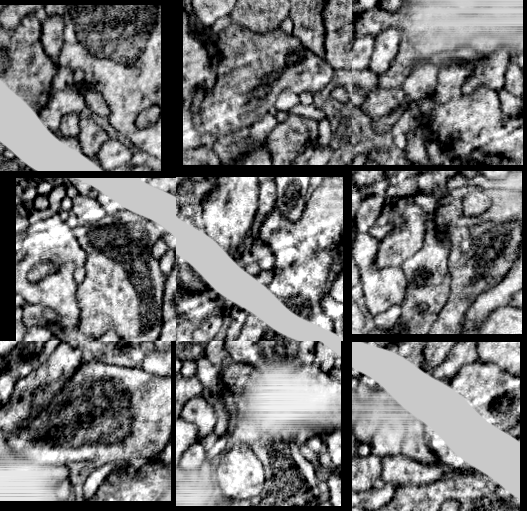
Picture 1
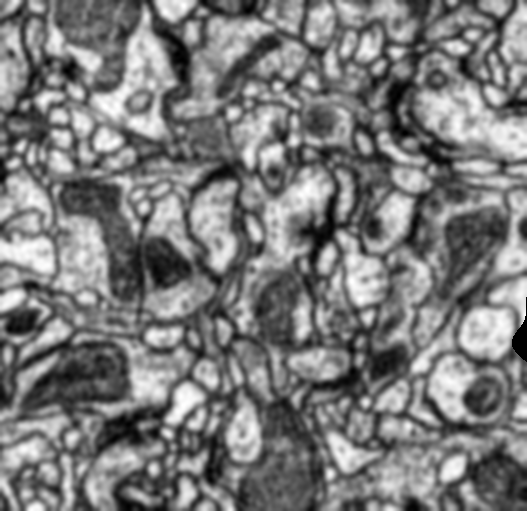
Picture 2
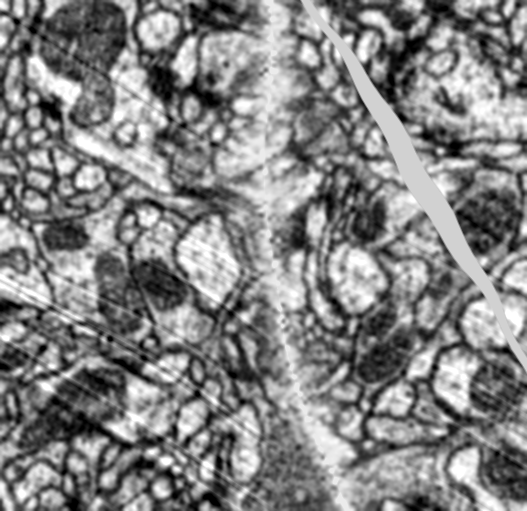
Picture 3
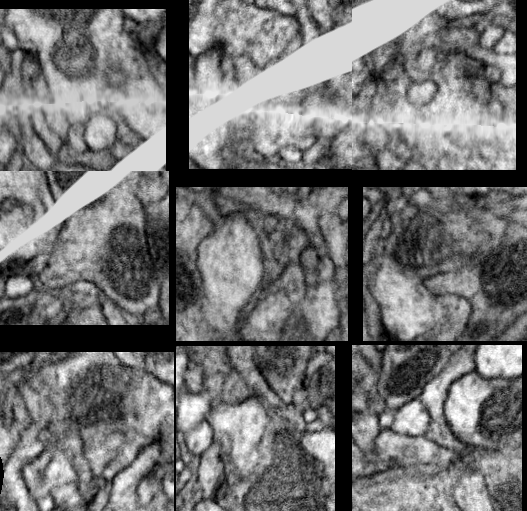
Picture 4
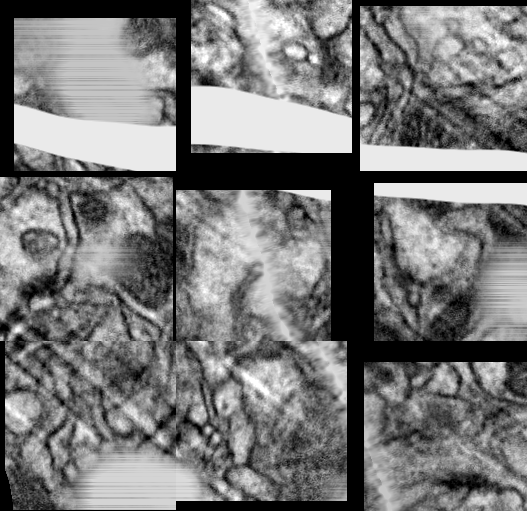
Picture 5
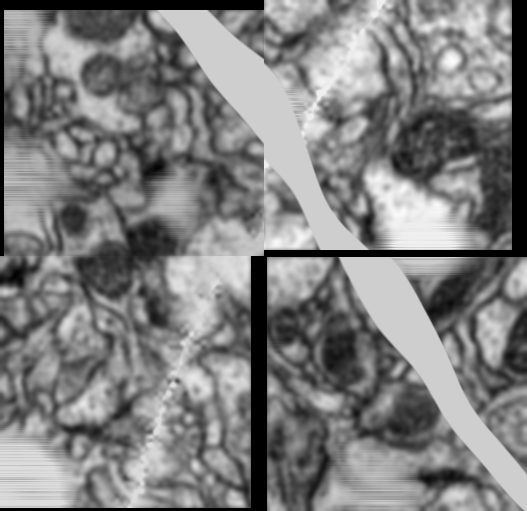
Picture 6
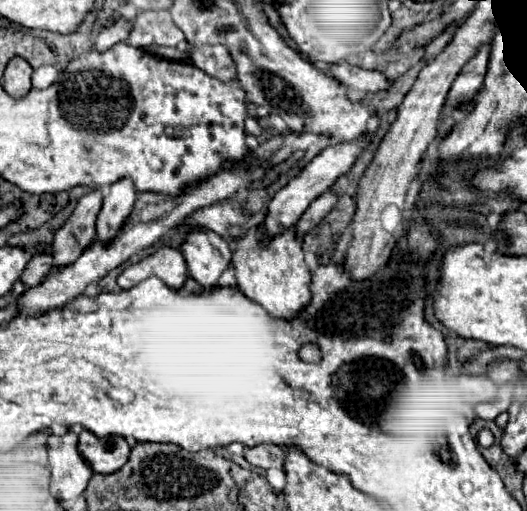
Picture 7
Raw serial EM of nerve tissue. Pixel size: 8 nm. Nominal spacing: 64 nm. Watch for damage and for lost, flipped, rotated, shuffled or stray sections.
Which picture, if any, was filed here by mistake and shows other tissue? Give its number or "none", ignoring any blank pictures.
7

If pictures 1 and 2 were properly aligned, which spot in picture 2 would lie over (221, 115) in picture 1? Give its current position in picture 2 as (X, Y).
(186, 110)

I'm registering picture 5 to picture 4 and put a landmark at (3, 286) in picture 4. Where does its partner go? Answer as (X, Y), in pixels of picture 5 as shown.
(27, 304)

